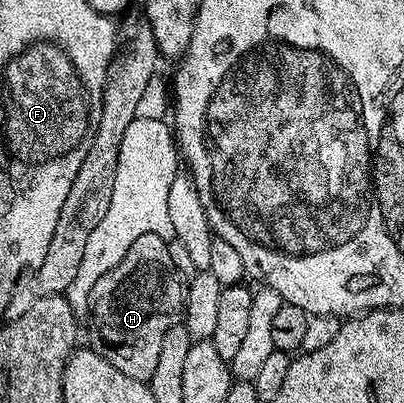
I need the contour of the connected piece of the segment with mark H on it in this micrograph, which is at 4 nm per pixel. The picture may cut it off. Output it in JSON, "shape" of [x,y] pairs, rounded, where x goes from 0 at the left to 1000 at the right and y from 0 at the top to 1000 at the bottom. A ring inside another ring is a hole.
{"shape":[[[347,581],[327,610],[317,610],[317,630],[238,700],[223,722],[223,772],[218,797],[223,794],[223,844],[220,861],[230,864],[238,878],[248,878],[297,928],[317,928],[317,938],[359,943],[364,948],[376,938],[386,918],[386,898],[396,888],[396,859],[406,859],[406,829],[428,804],[443,801],[460,759],[460,707],[463,697],[436,670],[436,658],[426,650],[426,630],[416,630],[413,588],[396,581]]]}

